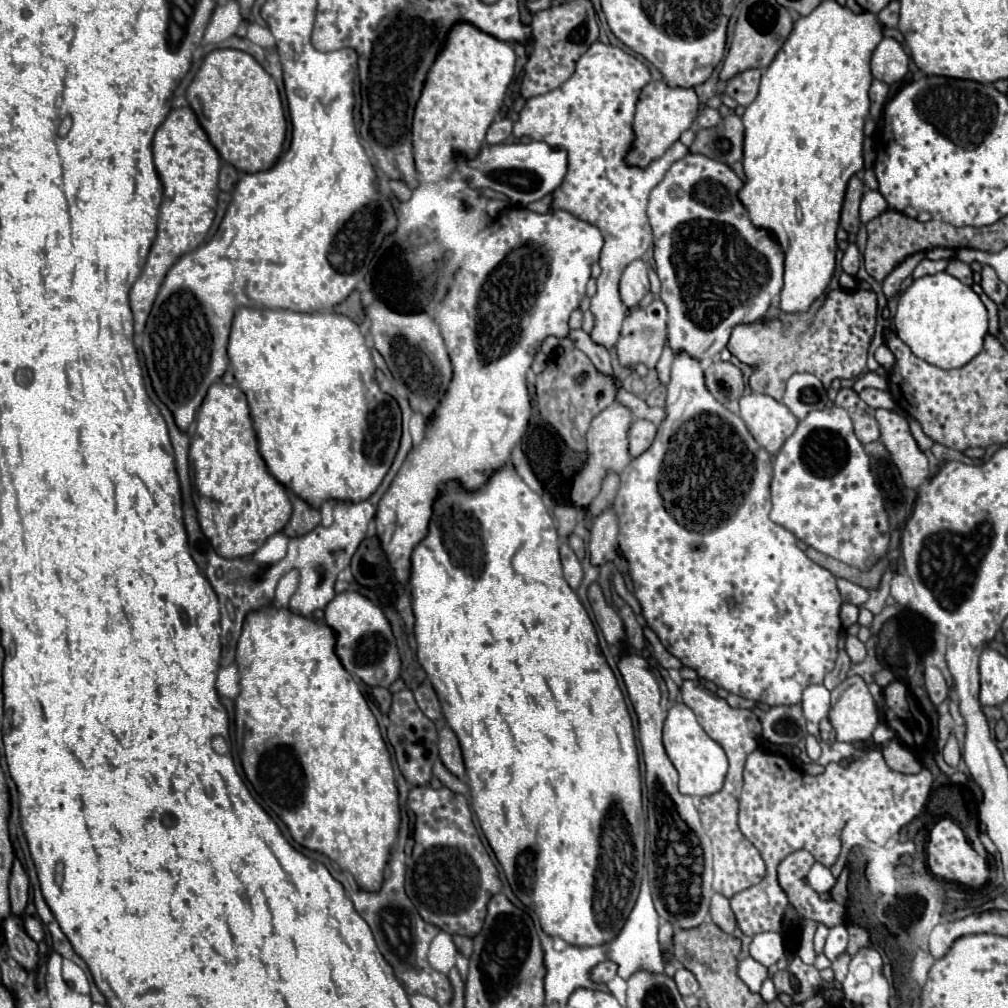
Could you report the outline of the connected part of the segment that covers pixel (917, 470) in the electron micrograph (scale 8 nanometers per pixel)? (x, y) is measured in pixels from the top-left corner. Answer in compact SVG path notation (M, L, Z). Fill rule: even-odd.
M877 409L875 411L881 441L891 453L903 481L907 487L919 487L929 475L929 463L925 453L919 451L915 439L909 433L909 423L903 415L895 411Z

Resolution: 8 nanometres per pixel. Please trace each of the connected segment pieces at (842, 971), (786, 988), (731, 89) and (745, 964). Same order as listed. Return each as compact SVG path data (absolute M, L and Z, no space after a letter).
M843 953L843 955L839 955L835 961L833 961L833 965L831 965L831 969L835 971L835 979L837 981L841 981L841 979L845 979L845 975L847 975L847 965L849 965L849 955L847 953Z
M787 971L775 973L775 987L777 987L777 995L779 995L779 993L793 993L793 987L791 987L789 973L787 973Z
M749 69L733 79L725 81L723 93L733 97L741 107L747 107L757 97L757 83L761 81L761 69Z
M747 957L747 959L739 961L737 973L739 973L739 977L743 979L743 983L745 983L751 991L755 991L755 993L761 989L761 983L769 977L769 975L767 975L767 967L761 965L761 963L757 963L753 957Z

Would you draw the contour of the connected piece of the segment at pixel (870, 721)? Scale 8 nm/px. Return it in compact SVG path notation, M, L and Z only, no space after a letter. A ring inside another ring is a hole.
M853 675L835 691L841 691L841 695L831 705L827 717L837 731L837 741L855 743L869 739L879 717L867 683L861 677Z

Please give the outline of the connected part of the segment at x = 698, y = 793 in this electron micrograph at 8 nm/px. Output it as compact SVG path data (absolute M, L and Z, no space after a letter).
M675 703L669 709L665 727L663 727L663 745L665 751L679 771L679 791L693 797L709 797L721 791L727 775L727 755L723 747L705 735L705 729L699 725L695 713L685 703Z

